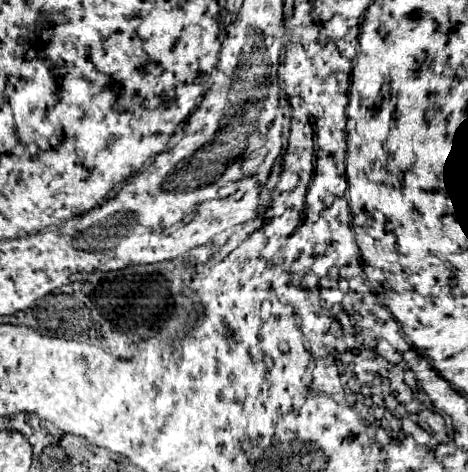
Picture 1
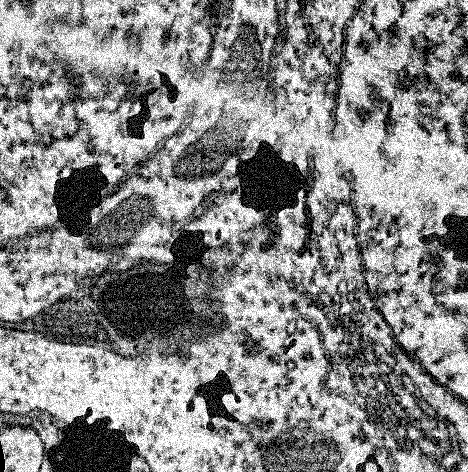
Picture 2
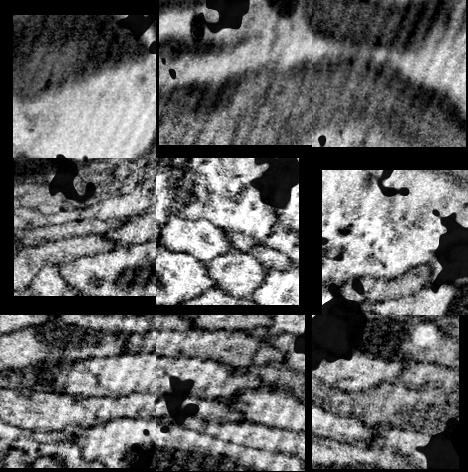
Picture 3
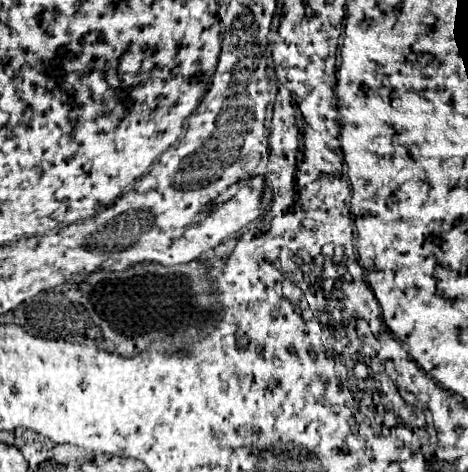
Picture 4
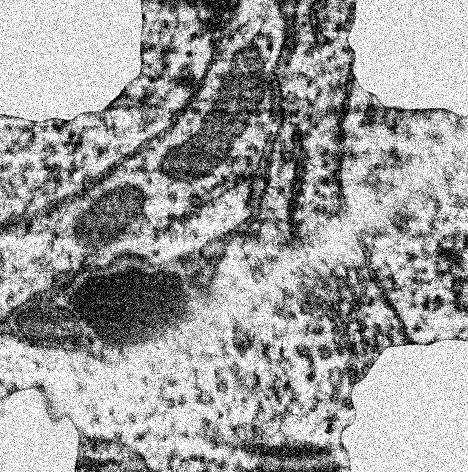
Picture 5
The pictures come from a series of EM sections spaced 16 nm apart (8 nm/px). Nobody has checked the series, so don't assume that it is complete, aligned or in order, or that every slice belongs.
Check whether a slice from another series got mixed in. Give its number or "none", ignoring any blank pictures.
3

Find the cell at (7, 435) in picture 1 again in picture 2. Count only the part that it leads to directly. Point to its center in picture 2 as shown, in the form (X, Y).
(19, 452)

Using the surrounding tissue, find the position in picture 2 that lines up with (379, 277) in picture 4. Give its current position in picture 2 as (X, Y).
(385, 299)

